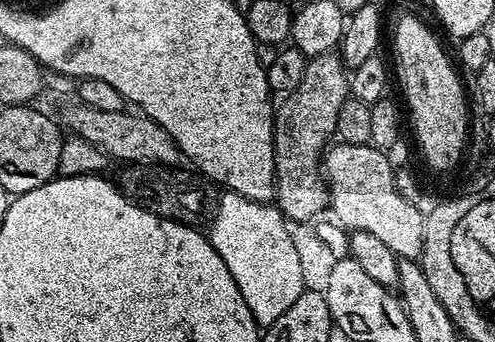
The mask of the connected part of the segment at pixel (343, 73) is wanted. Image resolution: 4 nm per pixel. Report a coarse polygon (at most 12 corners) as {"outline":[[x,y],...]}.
{"outline":[[333,52],[311,58],[274,120],[274,201],[329,208],[323,159],[348,98]]}

